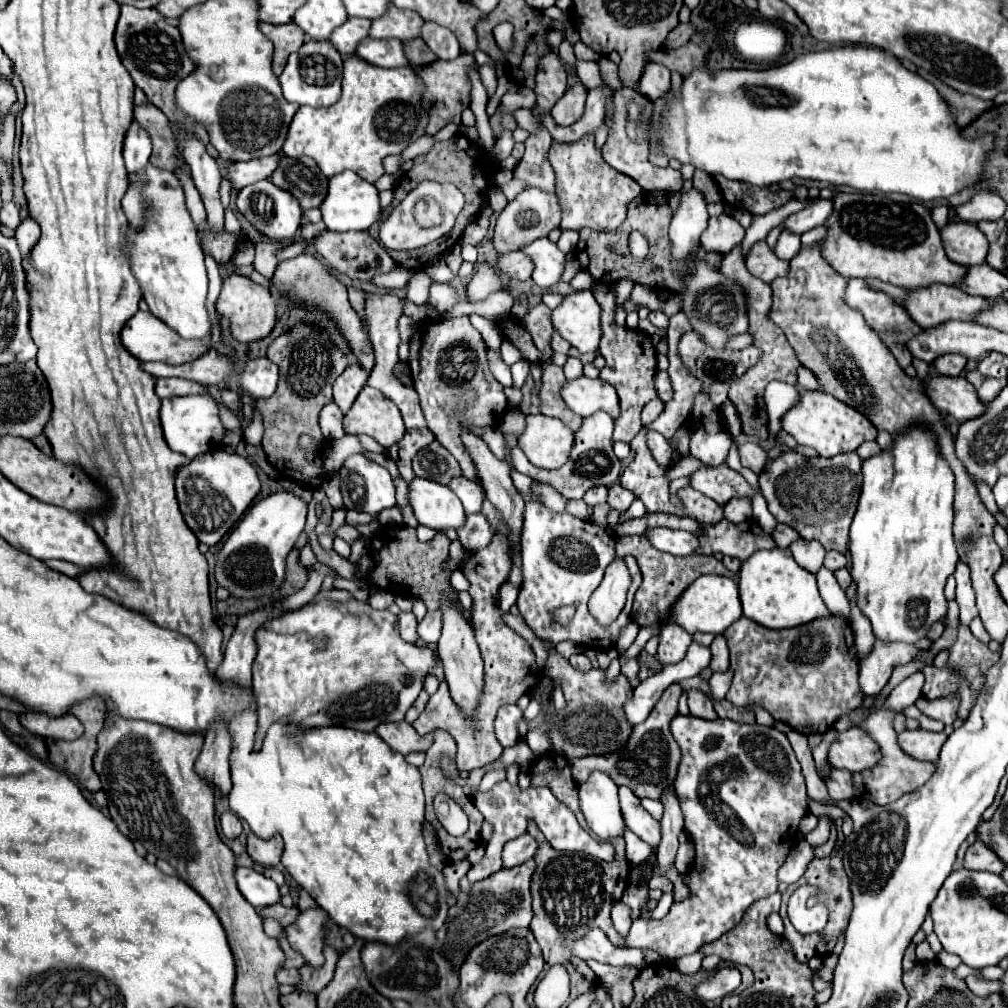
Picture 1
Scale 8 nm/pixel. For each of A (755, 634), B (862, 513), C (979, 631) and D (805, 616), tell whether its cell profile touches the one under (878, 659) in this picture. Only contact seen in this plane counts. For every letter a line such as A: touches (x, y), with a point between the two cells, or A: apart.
A: touches (858, 679)
B: touches (895, 641)
C: apart
D: apart

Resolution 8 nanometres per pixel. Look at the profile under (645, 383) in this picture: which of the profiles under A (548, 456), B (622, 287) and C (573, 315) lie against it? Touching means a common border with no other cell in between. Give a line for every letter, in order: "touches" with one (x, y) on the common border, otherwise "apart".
A: apart
B: touches (615, 294)
C: touches (600, 318)

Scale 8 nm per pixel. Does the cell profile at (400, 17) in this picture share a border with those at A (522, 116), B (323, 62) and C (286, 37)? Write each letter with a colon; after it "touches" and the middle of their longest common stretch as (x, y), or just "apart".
A: apart
B: apart
C: apart

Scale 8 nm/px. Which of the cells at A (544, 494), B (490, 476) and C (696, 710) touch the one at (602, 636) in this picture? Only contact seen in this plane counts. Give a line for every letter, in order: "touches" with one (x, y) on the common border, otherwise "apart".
A: touches (547, 507)
B: touches (522, 522)
C: apart

